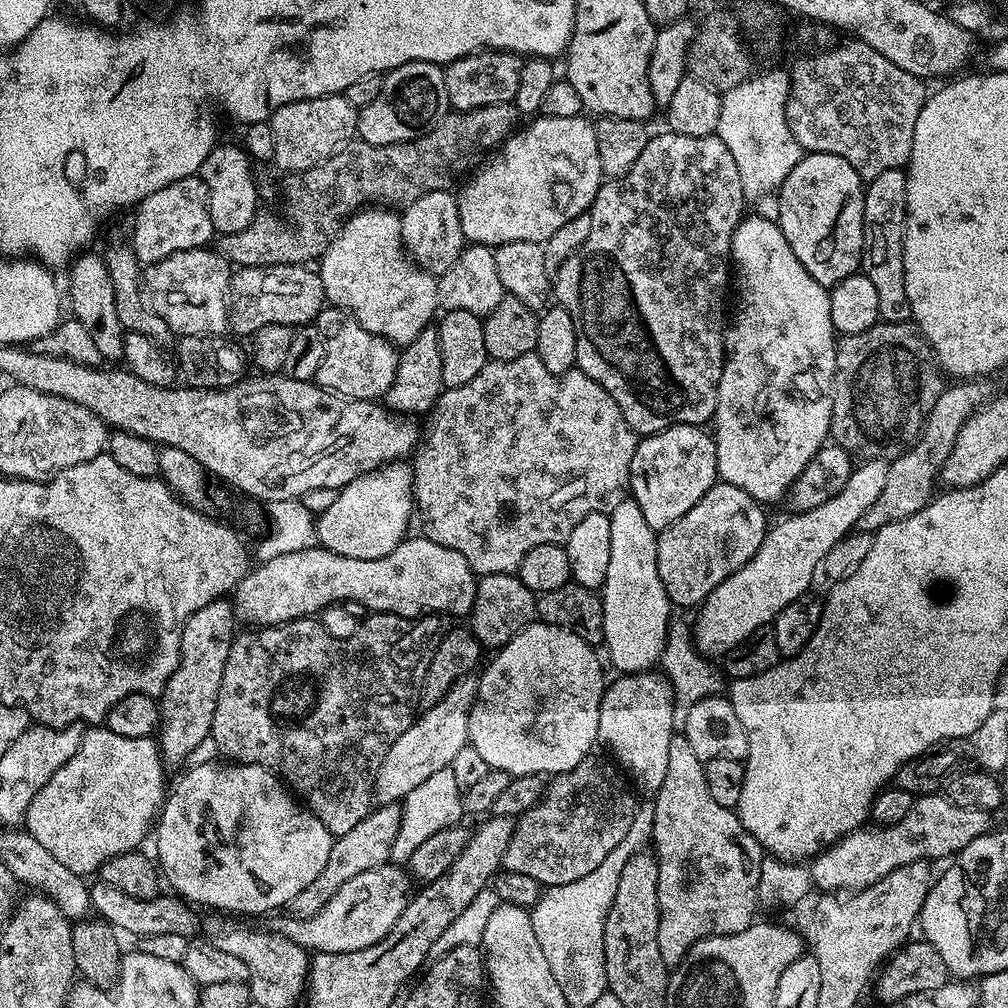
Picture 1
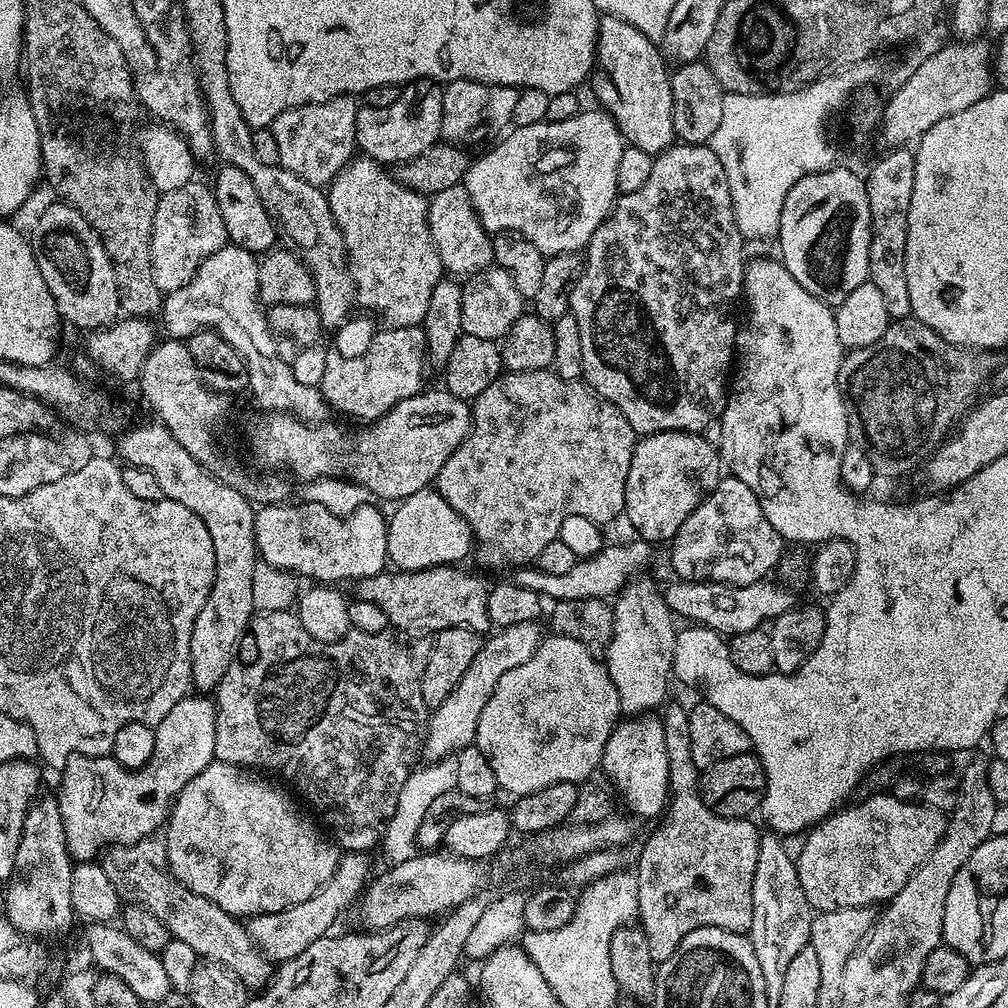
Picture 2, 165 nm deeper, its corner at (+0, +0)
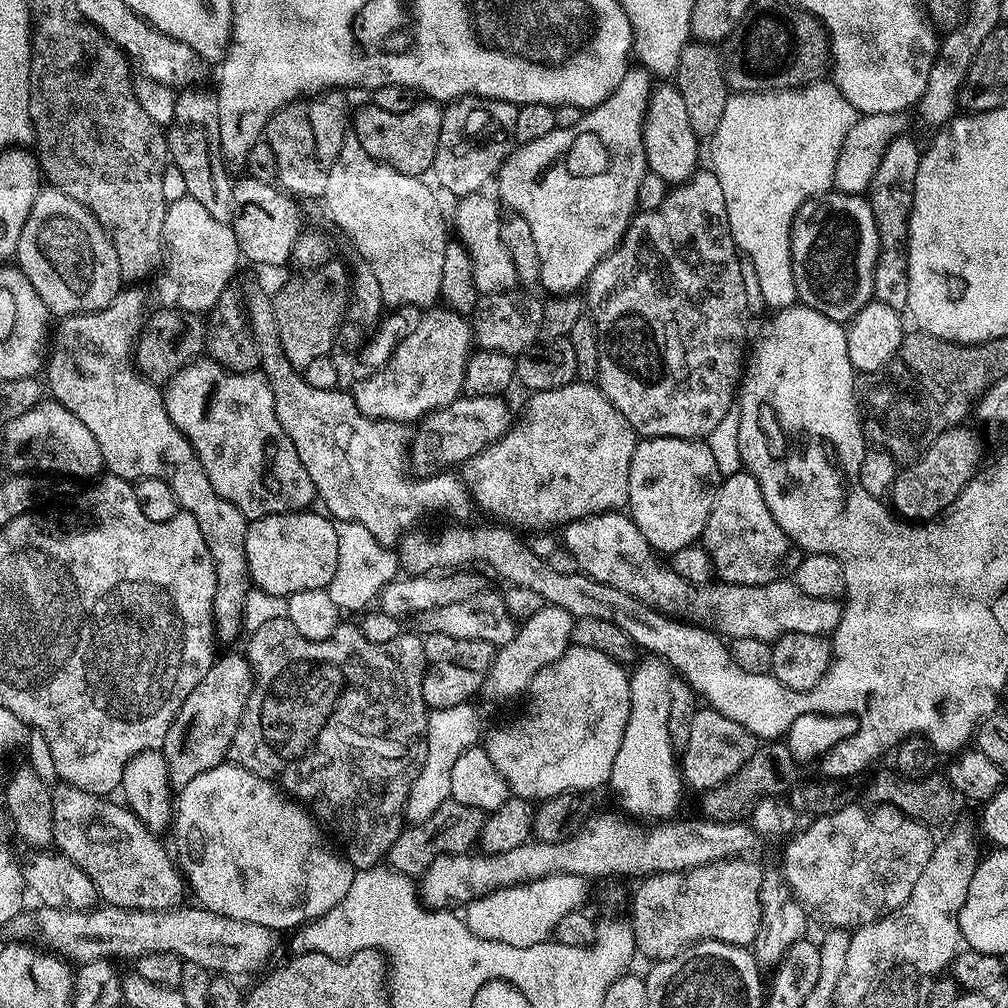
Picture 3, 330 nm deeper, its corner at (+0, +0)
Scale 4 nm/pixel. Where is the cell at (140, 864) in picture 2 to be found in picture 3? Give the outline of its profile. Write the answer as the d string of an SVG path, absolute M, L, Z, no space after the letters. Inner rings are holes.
M57 783L52 793L52 840L66 858L70 858L94 882L99 899L113 908L137 908L162 912L181 903L180 895L186 892L182 874L173 857L159 844L157 837L123 803L107 796L95 796L78 790L72 784Z

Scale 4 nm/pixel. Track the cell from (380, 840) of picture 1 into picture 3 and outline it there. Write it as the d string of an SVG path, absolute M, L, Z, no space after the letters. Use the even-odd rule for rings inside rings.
M100 906L95 910L48 910L43 914L40 924L44 927L44 936L52 944L69 952L76 958L77 965L91 960L106 960L116 956L132 956L139 958L155 952L169 952L181 960L198 962L198 966L206 966L213 974L223 974L228 978L237 978L243 972L256 971L270 956L276 946L277 933L266 926L258 926L254 922L242 922L234 918L220 916L209 908L193 906L184 908L177 906L162 912L138 910L137 908L113 908Z

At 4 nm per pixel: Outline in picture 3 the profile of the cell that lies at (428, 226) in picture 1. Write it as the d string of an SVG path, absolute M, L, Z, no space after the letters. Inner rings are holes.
M481 190L478 192L471 192L465 196L459 197L455 201L456 204L456 228L454 230L459 236L461 243L468 247L472 261L474 262L474 282L478 286L478 290L482 294L491 294L494 292L511 292L520 284L518 278L518 270L514 268L514 258L510 256L510 250L506 248L506 242L502 242L502 226L500 221L502 219L501 205L498 203L495 195L487 196L487 191Z

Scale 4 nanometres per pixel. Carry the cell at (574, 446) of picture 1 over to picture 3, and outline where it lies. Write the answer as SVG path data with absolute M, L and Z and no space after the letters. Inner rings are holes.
M577 382L567 384L558 390L546 390L545 392L533 392L527 397L528 409L524 412L524 417L517 419L509 428L508 432L501 440L495 440L490 446L486 446L478 454L471 456L462 468L462 478L467 484L473 499L477 505L480 504L490 512L497 512L500 516L514 515L521 512L528 520L533 520L536 524L564 524L569 520L581 520L583 516L596 516L599 512L615 512L628 507L628 491L630 490L630 462L634 458L634 450L638 443L636 431L622 418L622 414L606 398L606 394L592 382Z

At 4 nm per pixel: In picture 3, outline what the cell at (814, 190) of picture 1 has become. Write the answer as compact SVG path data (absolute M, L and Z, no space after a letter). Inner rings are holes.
M829 190L807 200L796 212L792 223L792 269L799 303L813 308L826 318L847 322L873 299L874 266L878 258L878 230L874 222L872 207L860 194L846 194Z

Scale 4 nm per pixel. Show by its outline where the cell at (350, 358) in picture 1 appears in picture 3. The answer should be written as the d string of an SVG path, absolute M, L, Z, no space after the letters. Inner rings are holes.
M447 306L433 307L421 316L424 317L417 322L416 329L409 336L401 338L400 345L392 352L392 357L377 372L370 373L365 380L364 377L357 379L351 394L362 414L375 420L411 425L423 420L428 413L437 412L440 408L450 406L450 402L460 399L464 392L466 366L474 348L473 327L461 313L454 312Z

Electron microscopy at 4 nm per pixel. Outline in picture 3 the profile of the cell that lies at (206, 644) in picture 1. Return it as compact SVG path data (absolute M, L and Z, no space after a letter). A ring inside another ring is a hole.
M136 286L121 287L120 293L104 308L97 312L80 312L76 316L65 316L55 325L54 335L50 340L50 355L46 360L48 372L48 388L51 399L56 400L74 418L84 423L86 430L94 434L94 442L98 442L98 450L102 450L105 469L111 475L129 482L135 482L141 476L162 478L174 490L181 509L188 512L198 522L198 530L202 530L202 538L206 538L206 546L210 550L210 558L214 558L214 574L216 589L214 590L214 616L216 633L221 641L232 640L241 635L242 619L246 594L250 587L248 563L244 543L249 521L233 504L226 502L210 486L210 478L206 478L206 470L202 470L202 462L198 462L198 454L190 446L190 442L170 422L170 414L166 414L164 393L157 385L151 384L147 377L141 375L138 360L134 353L138 348L140 332L146 323L144 314L144 292Z

